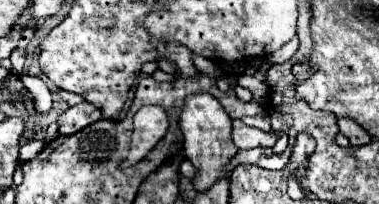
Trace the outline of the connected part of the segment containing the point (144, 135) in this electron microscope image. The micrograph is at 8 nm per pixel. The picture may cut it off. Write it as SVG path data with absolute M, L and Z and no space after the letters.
M148 105L134 115L134 135L130 149L130 165L138 163L146 153L164 137L168 129L168 117L162 109Z

